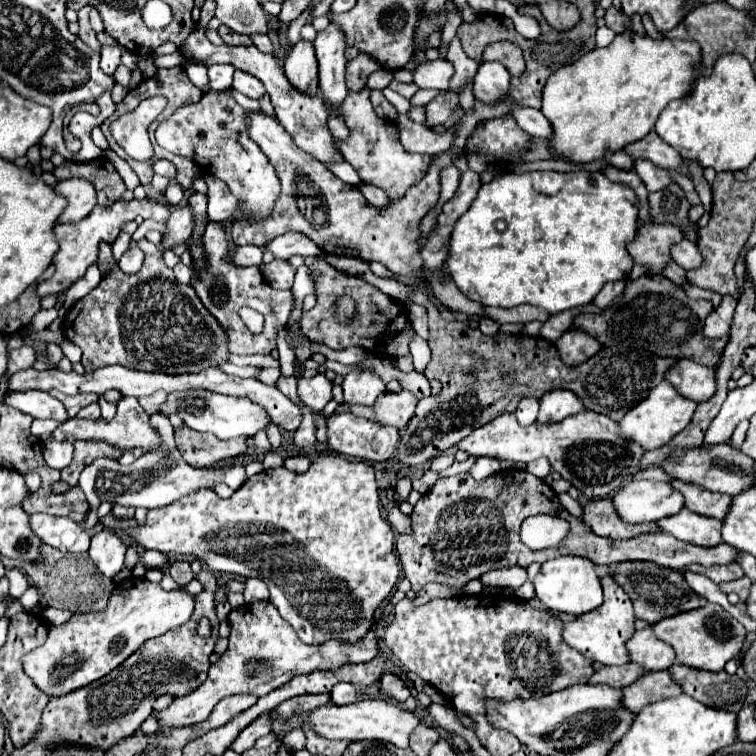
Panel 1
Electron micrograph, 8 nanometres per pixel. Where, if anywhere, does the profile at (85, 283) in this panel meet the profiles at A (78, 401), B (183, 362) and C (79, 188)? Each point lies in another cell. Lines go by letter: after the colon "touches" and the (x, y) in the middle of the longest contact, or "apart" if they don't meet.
A: apart
B: touches (91, 289)
C: apart

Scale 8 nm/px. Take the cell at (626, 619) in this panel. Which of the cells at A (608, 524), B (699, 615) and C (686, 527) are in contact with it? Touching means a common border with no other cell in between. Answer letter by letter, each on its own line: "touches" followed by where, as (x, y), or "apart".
A: apart
B: apart
C: apart

